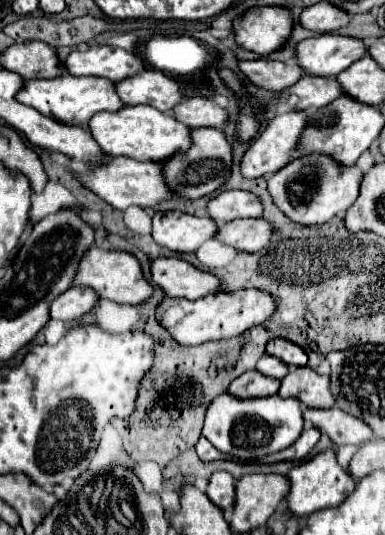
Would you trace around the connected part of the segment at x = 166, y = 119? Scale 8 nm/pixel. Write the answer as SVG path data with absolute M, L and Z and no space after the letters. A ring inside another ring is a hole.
M124 106L118 112L100 112L88 124L94 140L108 156L128 156L134 160L164 162L178 152L190 148L190 128L172 114L164 114L152 106Z

